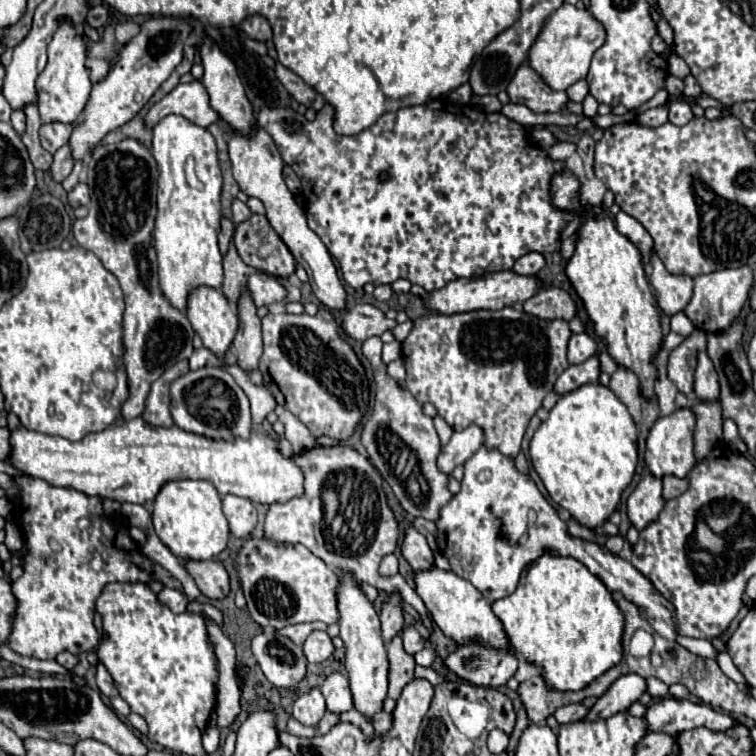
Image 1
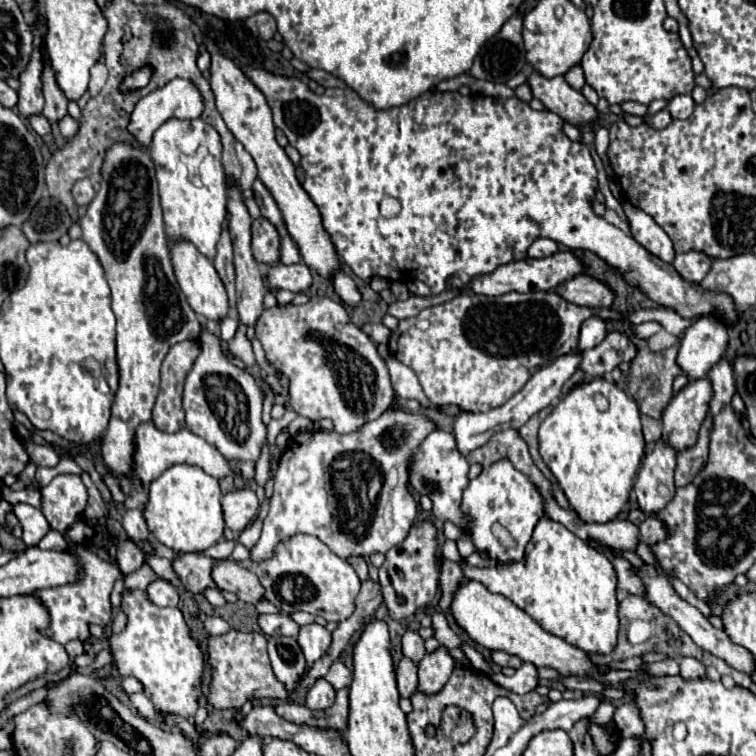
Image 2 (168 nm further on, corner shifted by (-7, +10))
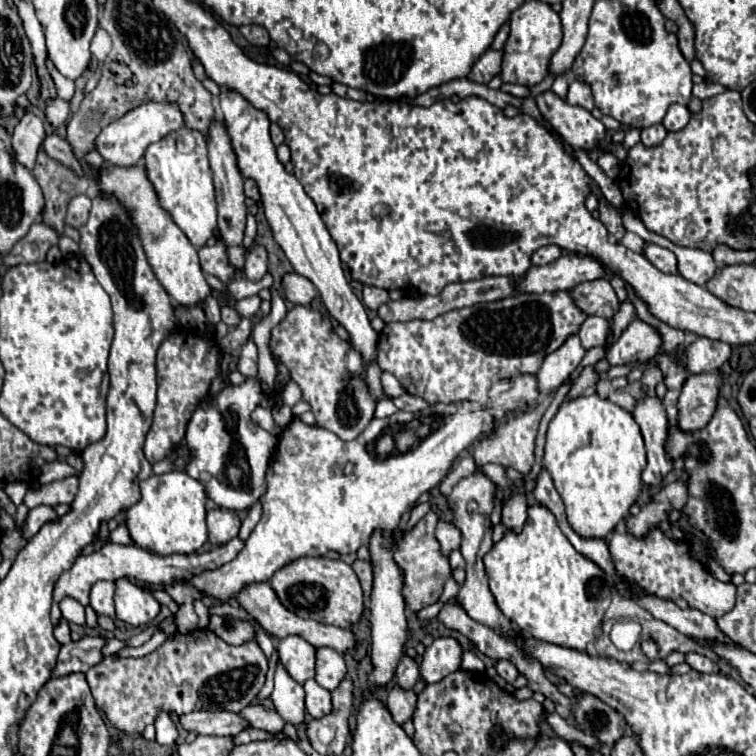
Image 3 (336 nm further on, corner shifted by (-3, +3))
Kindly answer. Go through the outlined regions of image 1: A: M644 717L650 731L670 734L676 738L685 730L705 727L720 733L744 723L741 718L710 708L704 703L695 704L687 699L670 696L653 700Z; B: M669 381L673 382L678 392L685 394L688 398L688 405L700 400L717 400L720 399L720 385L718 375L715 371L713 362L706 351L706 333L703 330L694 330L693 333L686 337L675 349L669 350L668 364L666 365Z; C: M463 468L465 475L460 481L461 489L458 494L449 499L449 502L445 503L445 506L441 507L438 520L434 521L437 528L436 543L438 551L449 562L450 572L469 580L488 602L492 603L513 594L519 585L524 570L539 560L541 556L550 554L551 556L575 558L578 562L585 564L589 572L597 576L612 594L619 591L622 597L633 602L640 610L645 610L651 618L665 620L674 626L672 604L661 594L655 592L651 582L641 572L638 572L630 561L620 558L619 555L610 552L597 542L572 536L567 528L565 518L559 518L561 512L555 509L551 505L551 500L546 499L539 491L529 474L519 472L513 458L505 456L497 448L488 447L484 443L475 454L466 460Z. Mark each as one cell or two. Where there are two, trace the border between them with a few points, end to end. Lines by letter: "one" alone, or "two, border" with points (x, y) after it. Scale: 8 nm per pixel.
A: one
B: two, border (705, 350), (701, 349), (696, 354), (696, 366), (693, 371), (693, 392), (696, 398)
C: one

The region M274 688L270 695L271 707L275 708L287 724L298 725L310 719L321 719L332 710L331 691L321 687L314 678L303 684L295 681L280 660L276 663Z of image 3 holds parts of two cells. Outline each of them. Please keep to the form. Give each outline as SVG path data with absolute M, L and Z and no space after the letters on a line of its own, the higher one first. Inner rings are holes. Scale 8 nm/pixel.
M280 660L276 663L274 688L270 695L271 707L275 708L287 724L306 722L305 692L303 684L295 681Z
M314 678L303 683L305 692L305 709L310 719L321 719L332 710L331 691L321 687Z

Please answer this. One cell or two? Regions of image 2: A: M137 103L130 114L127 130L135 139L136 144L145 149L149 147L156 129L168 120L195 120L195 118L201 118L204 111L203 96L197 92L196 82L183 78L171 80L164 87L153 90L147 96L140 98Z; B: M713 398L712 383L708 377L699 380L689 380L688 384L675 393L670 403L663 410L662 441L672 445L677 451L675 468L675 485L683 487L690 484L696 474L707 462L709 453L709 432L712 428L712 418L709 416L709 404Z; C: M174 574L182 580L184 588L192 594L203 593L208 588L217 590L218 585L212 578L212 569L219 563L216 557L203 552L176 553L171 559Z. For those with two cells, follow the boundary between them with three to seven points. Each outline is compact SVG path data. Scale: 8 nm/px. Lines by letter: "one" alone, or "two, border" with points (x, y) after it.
A: one
B: two, border (708, 414), (697, 431), (695, 442), (689, 447), (677, 451)
C: one

